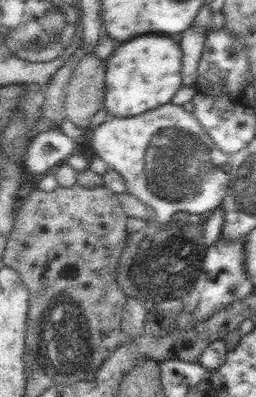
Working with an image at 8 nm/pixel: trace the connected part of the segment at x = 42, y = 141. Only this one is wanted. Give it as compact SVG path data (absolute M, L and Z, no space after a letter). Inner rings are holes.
M61 130L39 132L27 148L24 158L25 169L29 177L32 174L37 175L37 177L43 177L52 172L57 166L64 163L66 159L72 155L76 144L77 142L75 139L63 134Z

